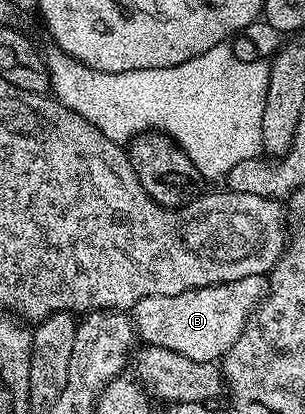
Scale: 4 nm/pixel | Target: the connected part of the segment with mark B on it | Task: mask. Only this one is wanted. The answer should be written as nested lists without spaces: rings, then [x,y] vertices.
[[[256,274],[255,276],[243,276],[243,280],[220,282],[218,286],[204,286],[187,292],[179,292],[175,296],[147,296],[136,302],[131,308],[133,328],[136,337],[142,343],[159,348],[171,348],[171,352],[191,356],[191,360],[217,362],[229,351],[231,344],[239,340],[247,320],[253,315],[253,309],[261,303],[266,293],[266,275]]]

